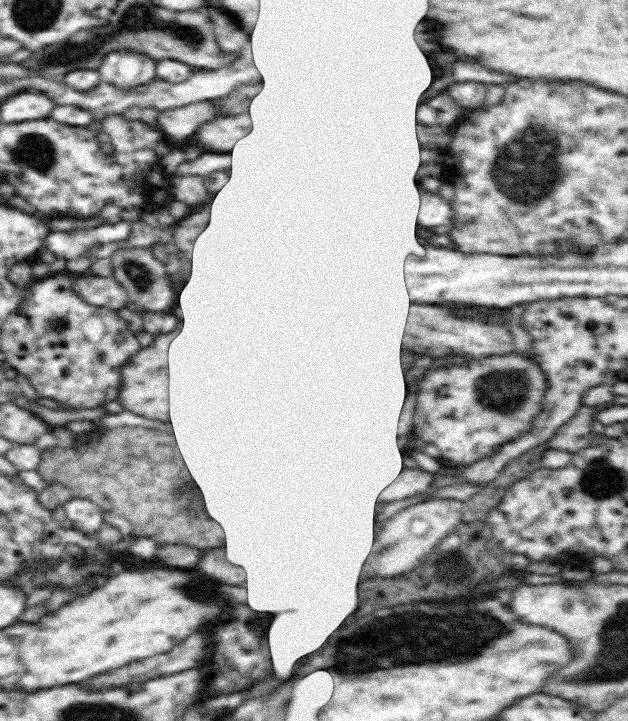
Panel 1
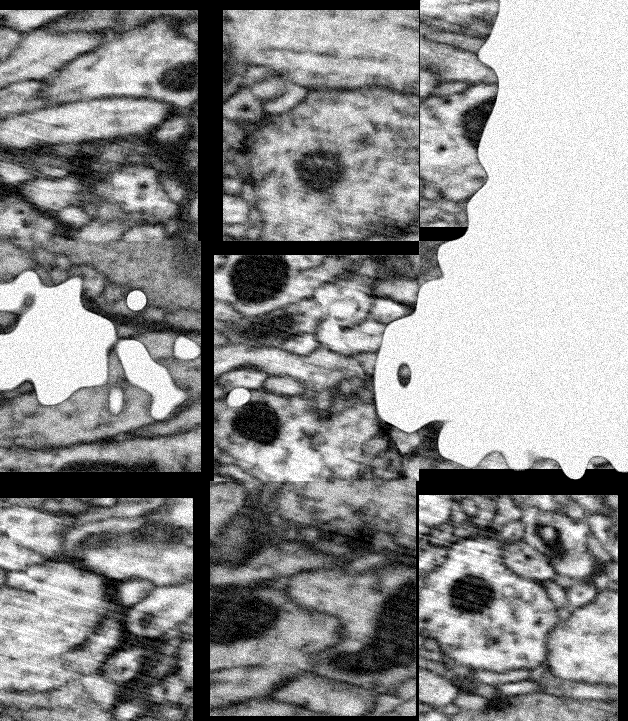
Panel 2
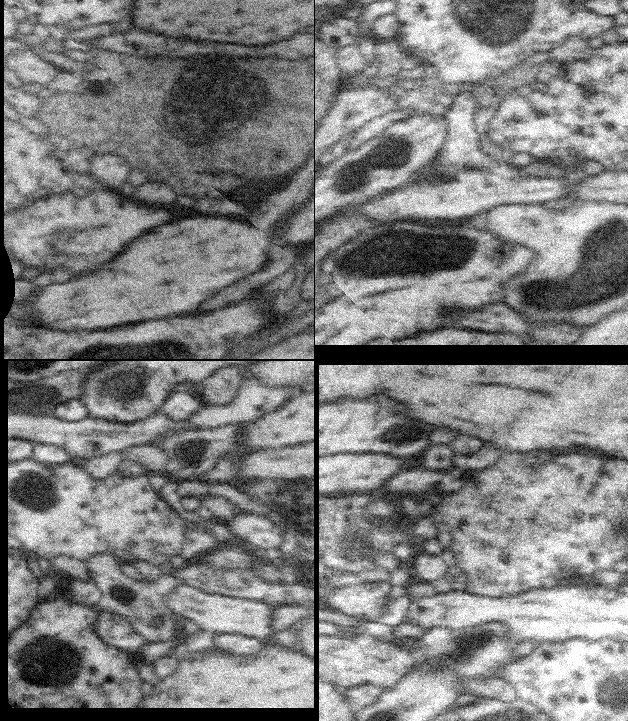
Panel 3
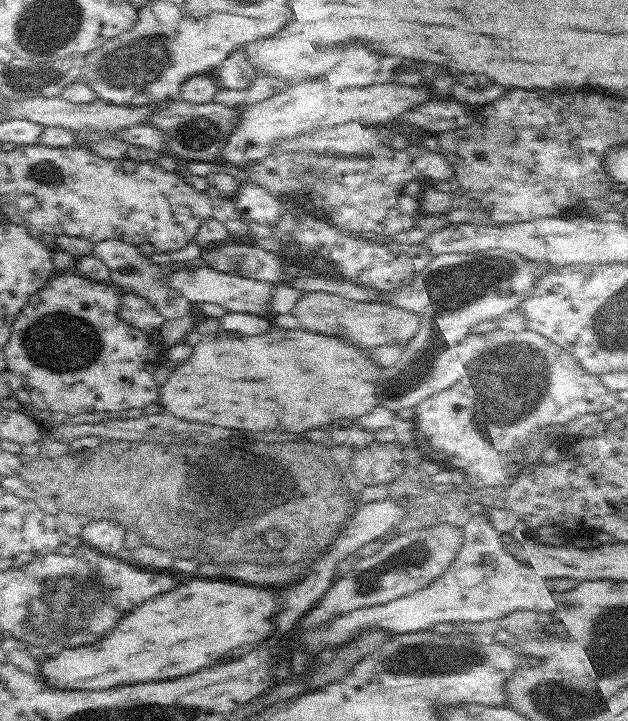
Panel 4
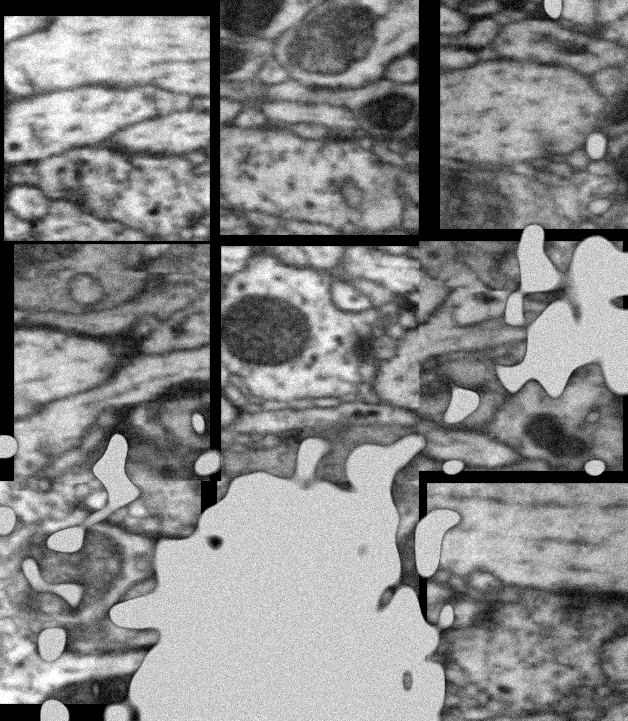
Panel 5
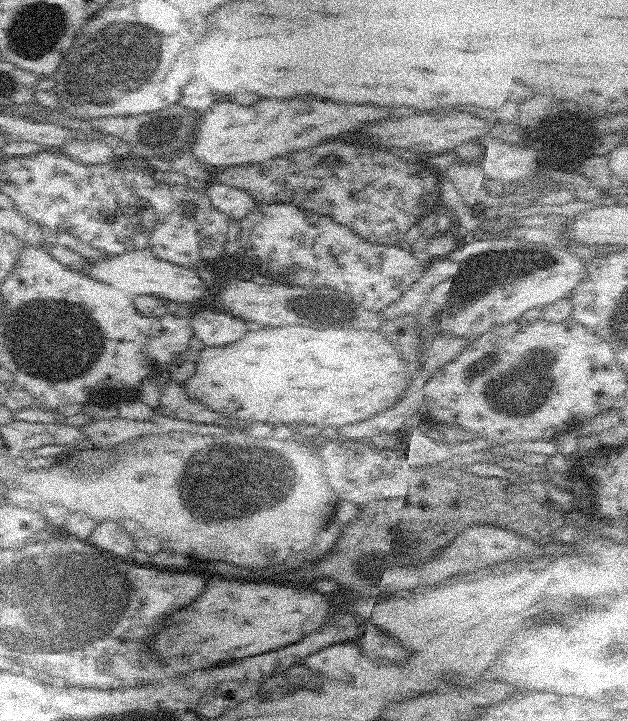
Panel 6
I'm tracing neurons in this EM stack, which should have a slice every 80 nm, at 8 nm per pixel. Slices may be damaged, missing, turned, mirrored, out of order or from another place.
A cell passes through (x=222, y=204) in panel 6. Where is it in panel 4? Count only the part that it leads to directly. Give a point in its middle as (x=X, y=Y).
(x=255, y=203)

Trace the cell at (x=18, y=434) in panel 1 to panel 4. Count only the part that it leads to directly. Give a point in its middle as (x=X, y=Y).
(x=17, y=426)

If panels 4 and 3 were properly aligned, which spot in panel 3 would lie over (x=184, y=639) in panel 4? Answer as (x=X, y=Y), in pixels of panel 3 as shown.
(x=194, y=274)

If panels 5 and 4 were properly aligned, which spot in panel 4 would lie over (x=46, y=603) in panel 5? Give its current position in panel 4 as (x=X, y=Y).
(x=50, y=634)

